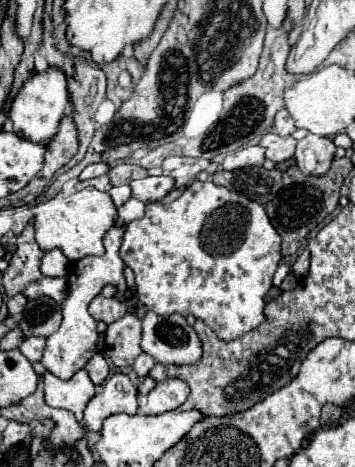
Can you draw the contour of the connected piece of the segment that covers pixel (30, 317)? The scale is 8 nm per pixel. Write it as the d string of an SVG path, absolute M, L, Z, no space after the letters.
M43 296L27 302L19 328L23 330L25 336L47 338L53 332L57 332L59 324L61 324L61 306L55 300Z

